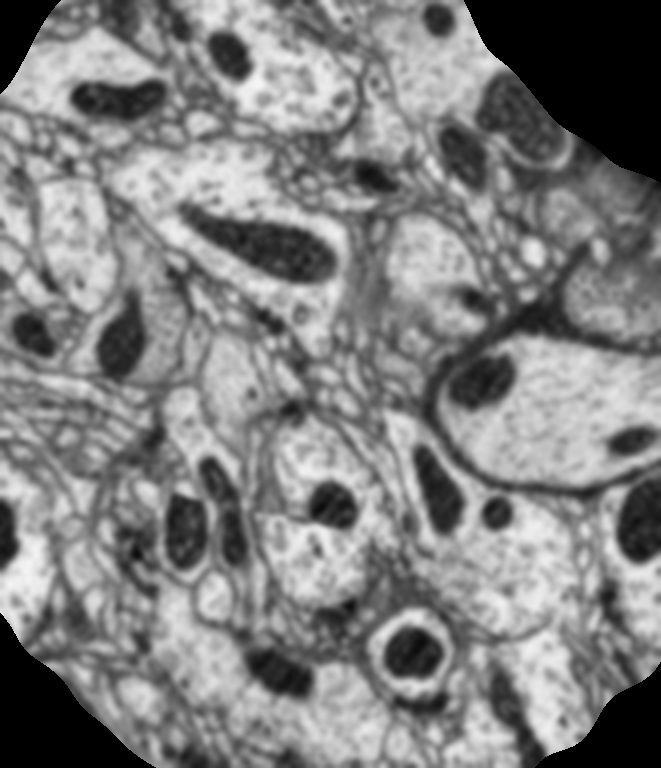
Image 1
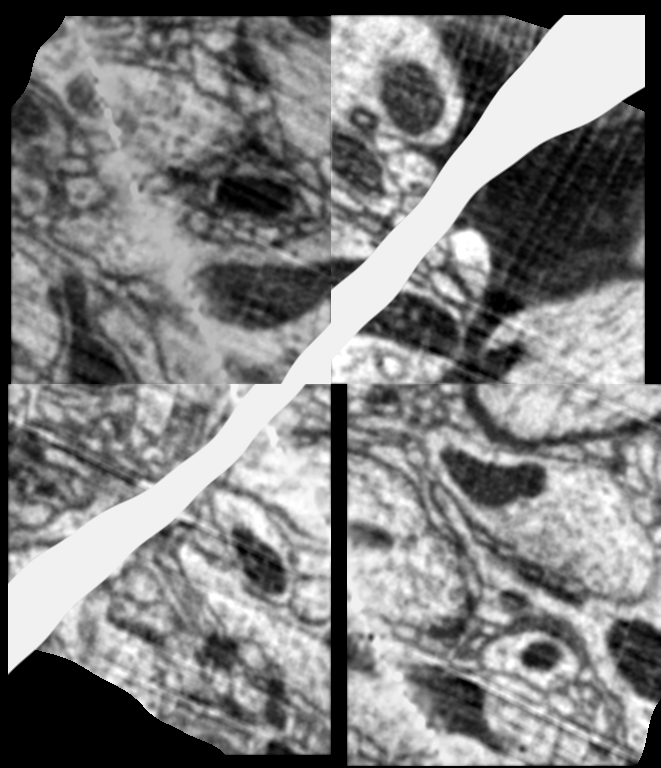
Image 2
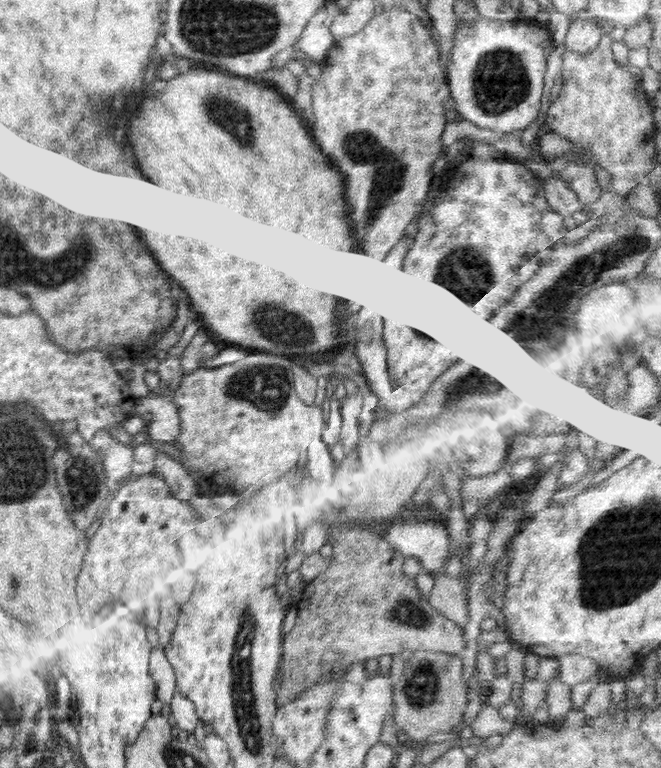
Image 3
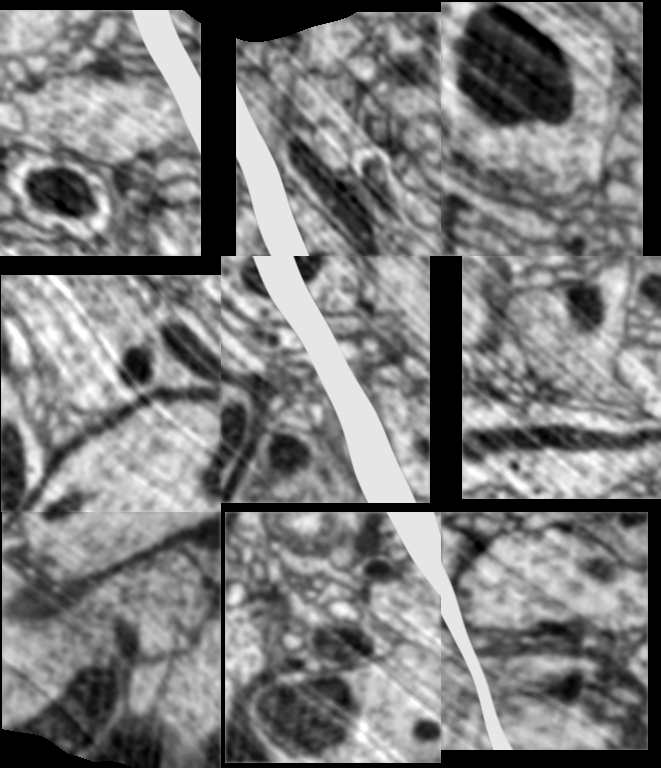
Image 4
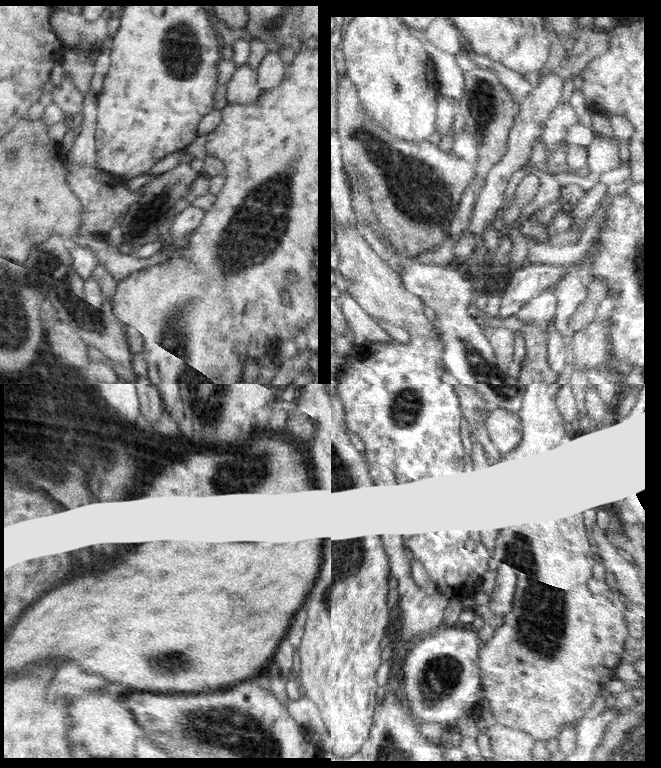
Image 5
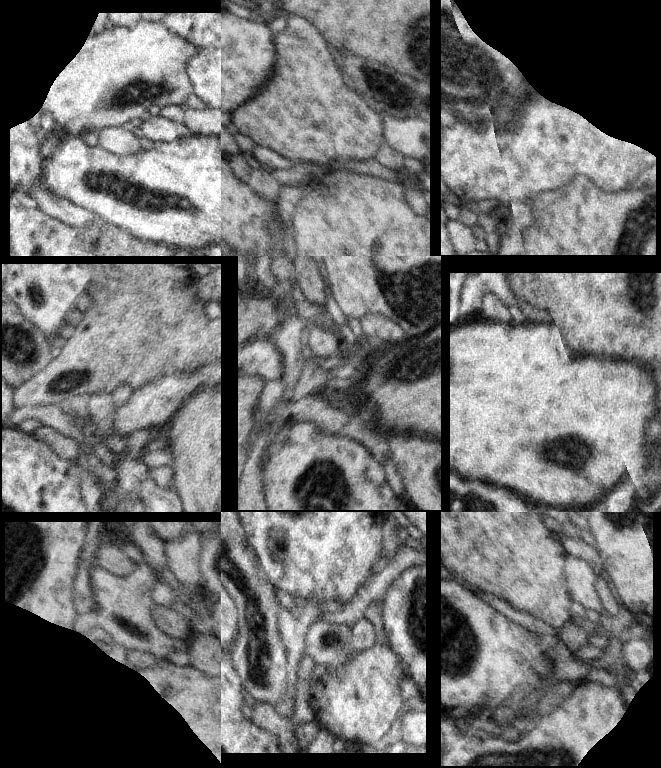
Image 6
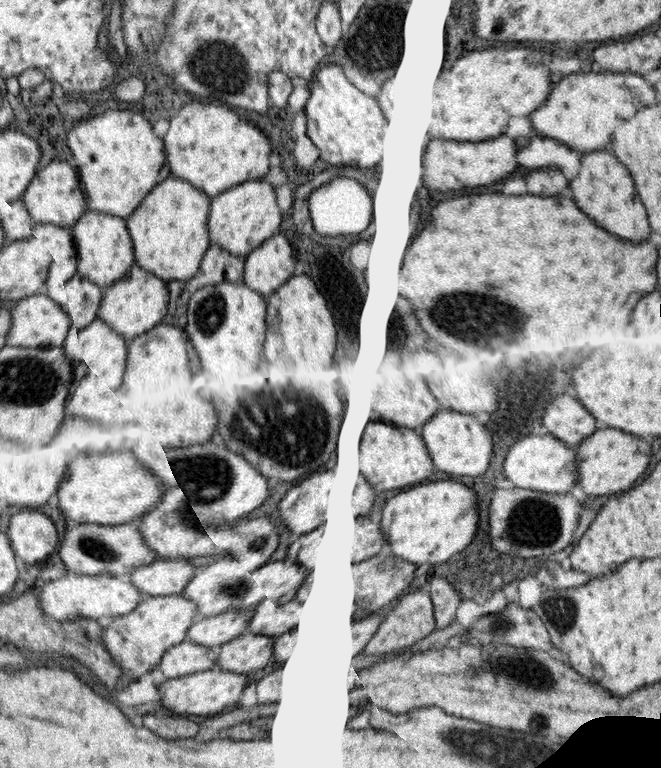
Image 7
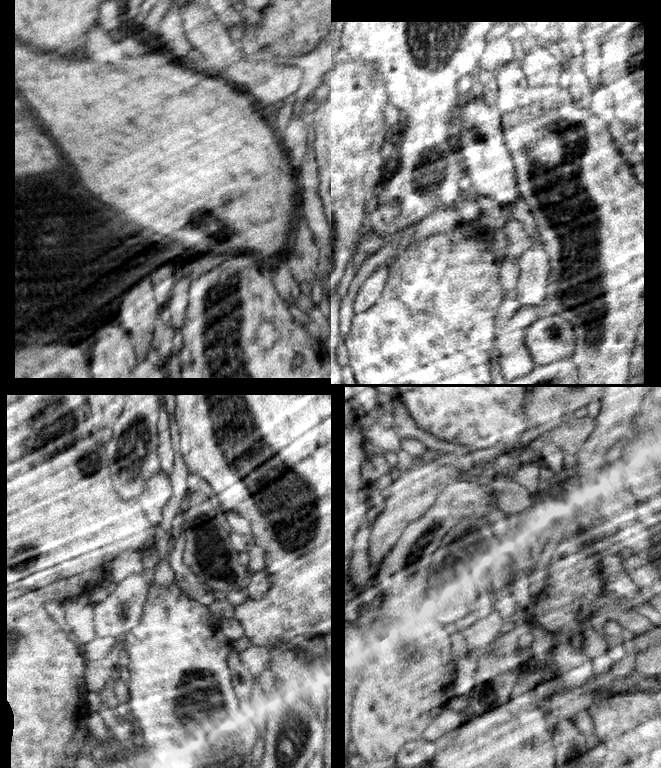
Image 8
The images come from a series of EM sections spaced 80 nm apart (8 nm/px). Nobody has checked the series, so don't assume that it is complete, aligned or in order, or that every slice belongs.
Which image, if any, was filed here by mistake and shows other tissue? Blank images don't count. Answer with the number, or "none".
7

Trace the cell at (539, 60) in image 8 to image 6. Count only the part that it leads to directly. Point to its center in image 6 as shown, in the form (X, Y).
(418, 726)

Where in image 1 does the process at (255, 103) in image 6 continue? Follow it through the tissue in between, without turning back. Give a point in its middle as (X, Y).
(380, 134)

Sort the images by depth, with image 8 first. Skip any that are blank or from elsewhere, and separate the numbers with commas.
8, 2, 5, 1, 4, 3, 6

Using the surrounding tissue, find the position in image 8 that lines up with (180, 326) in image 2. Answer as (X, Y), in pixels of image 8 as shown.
(380, 525)

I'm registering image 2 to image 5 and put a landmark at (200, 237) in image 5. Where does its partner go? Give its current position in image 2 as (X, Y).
(280, 253)

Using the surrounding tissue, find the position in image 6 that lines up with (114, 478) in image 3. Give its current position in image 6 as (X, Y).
(382, 125)

